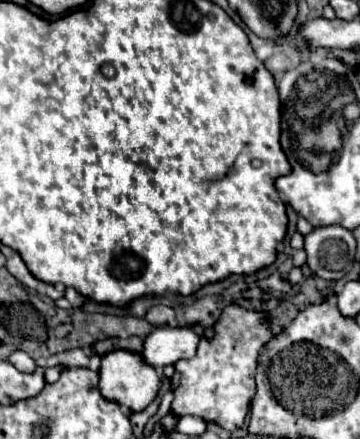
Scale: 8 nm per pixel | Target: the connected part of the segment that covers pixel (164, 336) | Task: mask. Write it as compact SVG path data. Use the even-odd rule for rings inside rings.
M157 327L143 339L141 357L147 365L161 369L173 365L179 359L191 359L195 355L199 335L189 327Z

